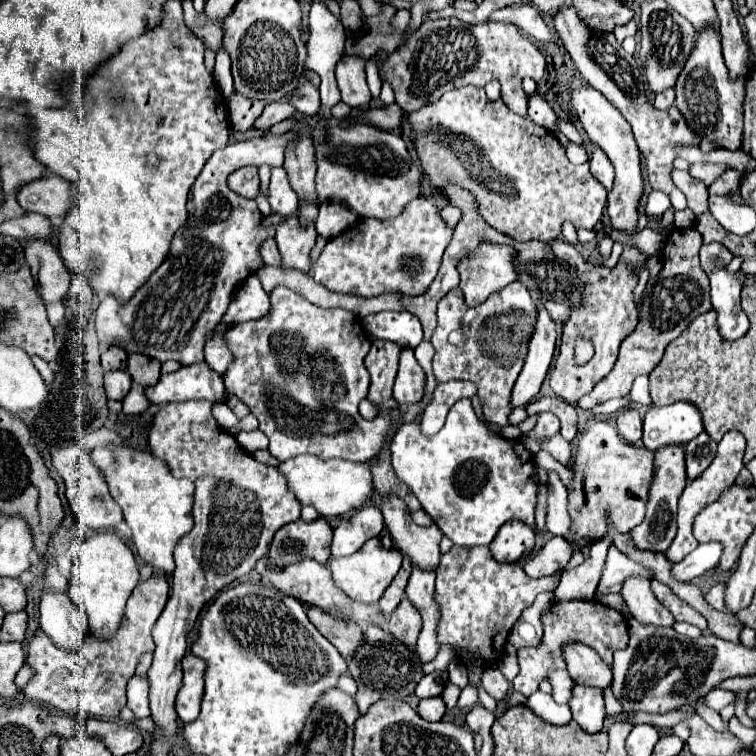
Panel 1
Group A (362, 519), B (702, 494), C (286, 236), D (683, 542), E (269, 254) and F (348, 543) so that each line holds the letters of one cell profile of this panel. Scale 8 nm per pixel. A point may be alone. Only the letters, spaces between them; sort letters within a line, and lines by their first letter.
A F
B D
C
E

